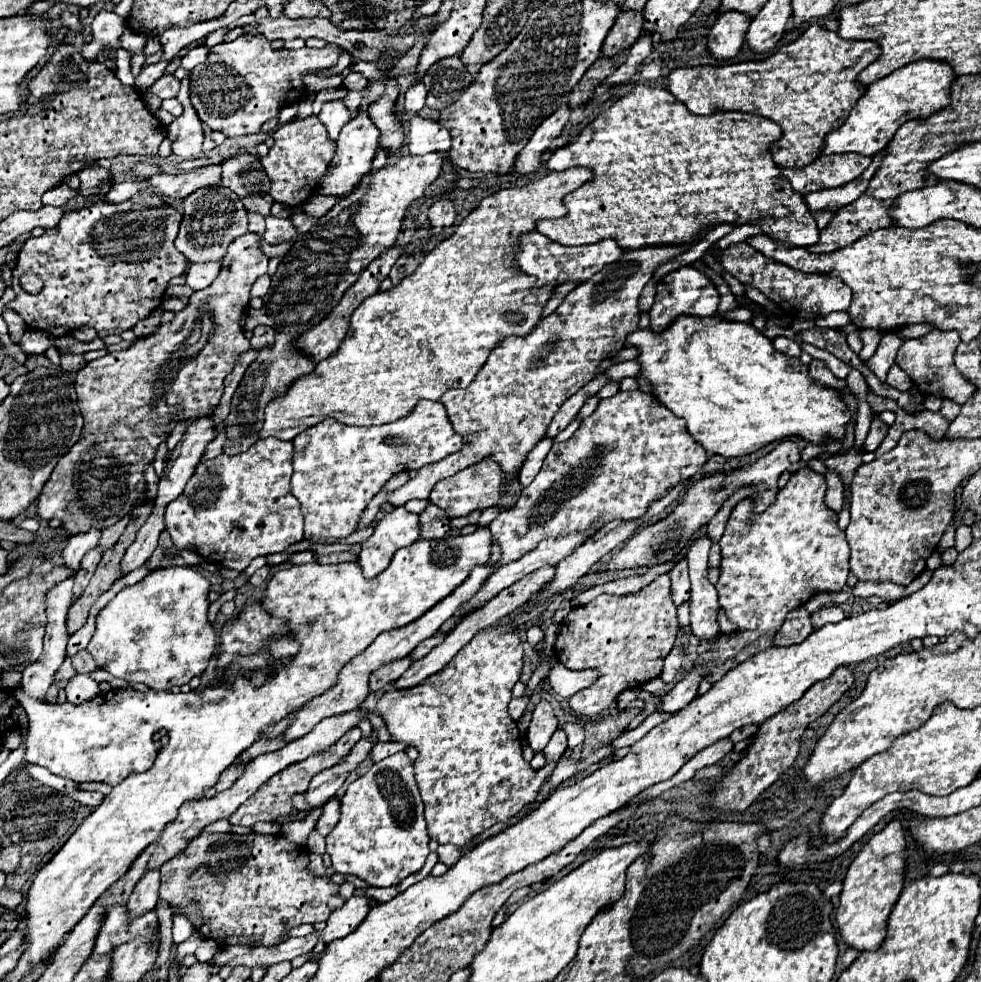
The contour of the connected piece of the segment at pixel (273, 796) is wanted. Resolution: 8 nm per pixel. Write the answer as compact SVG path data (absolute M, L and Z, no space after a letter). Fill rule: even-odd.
M352 728L352 732L346 732L346 736L342 736L338 740L338 744L332 744L326 752L318 752L298 764L290 764L290 768L284 768L282 772L278 772L278 776L272 776L266 784L262 784L262 788L258 788L258 792L254 792L254 796L250 796L236 812L234 812L228 820L232 822L234 826L252 826L256 822L274 822L278 816L288 816L292 814L292 804L290 804L290 796L294 792L304 792L312 780L314 774L318 774L320 770L324 768L330 768L334 764L340 762L342 756L346 756L350 752L350 748L362 738L362 732L360 728Z

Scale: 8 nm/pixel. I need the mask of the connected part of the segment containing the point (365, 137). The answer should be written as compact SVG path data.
M358 110L356 116L340 130L338 136L338 150L330 162L330 168L326 176L322 176L318 192L320 194L334 194L334 196L346 196L350 194L360 178L372 168L372 158L378 150L378 128L374 128L374 122L370 120L370 114L366 110Z

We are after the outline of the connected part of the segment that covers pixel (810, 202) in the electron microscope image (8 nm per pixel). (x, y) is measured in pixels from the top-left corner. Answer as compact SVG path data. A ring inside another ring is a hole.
M884 150L874 154L874 158L870 162L870 168L866 168L858 180L852 180L850 184L844 184L842 188L822 190L822 192L814 192L810 196L805 196L809 210L812 210L812 212L814 210L838 210L838 208L854 202L868 188L870 178L876 174L876 170L882 164L882 156L884 156Z

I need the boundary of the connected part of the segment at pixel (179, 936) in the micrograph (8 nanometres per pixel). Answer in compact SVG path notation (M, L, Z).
M176 914L174 916L174 928L172 928L172 932L174 932L174 942L180 944L180 942L184 942L184 940L188 940L192 936L194 926L192 926L192 922L186 916L178 916Z

